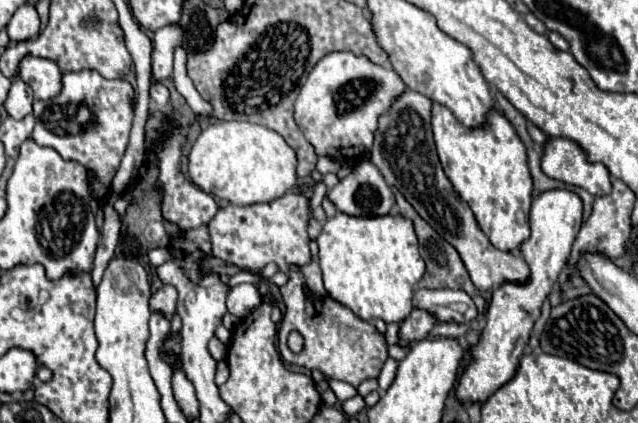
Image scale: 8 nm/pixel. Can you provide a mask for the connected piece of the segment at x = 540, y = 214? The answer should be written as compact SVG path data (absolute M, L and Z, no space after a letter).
M549 190L533 200L529 214L531 236L519 248L525 262L529 264L531 270L529 278L523 284L503 282L493 292L493 300L487 312L487 324L479 336L479 344L473 346L475 360L465 368L459 380L459 388L457 388L459 400L483 402L499 386L503 386L513 378L519 358L529 342L531 328L539 318L541 304L557 284L557 278L571 254L571 246L581 228L581 216L583 216L583 204L579 196L569 190Z

